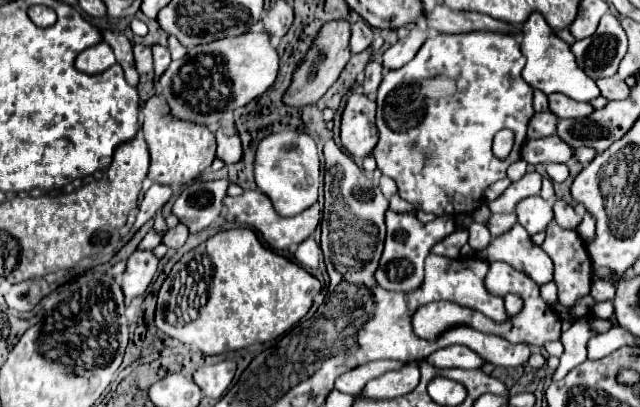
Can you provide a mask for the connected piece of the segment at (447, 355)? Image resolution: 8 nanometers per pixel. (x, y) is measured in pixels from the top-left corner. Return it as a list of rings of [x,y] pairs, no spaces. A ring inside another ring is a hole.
[[[446,347],[442,351],[432,353],[432,357],[426,361],[430,361],[436,367],[464,367],[464,369],[482,369],[486,365],[486,361],[468,347]]]

